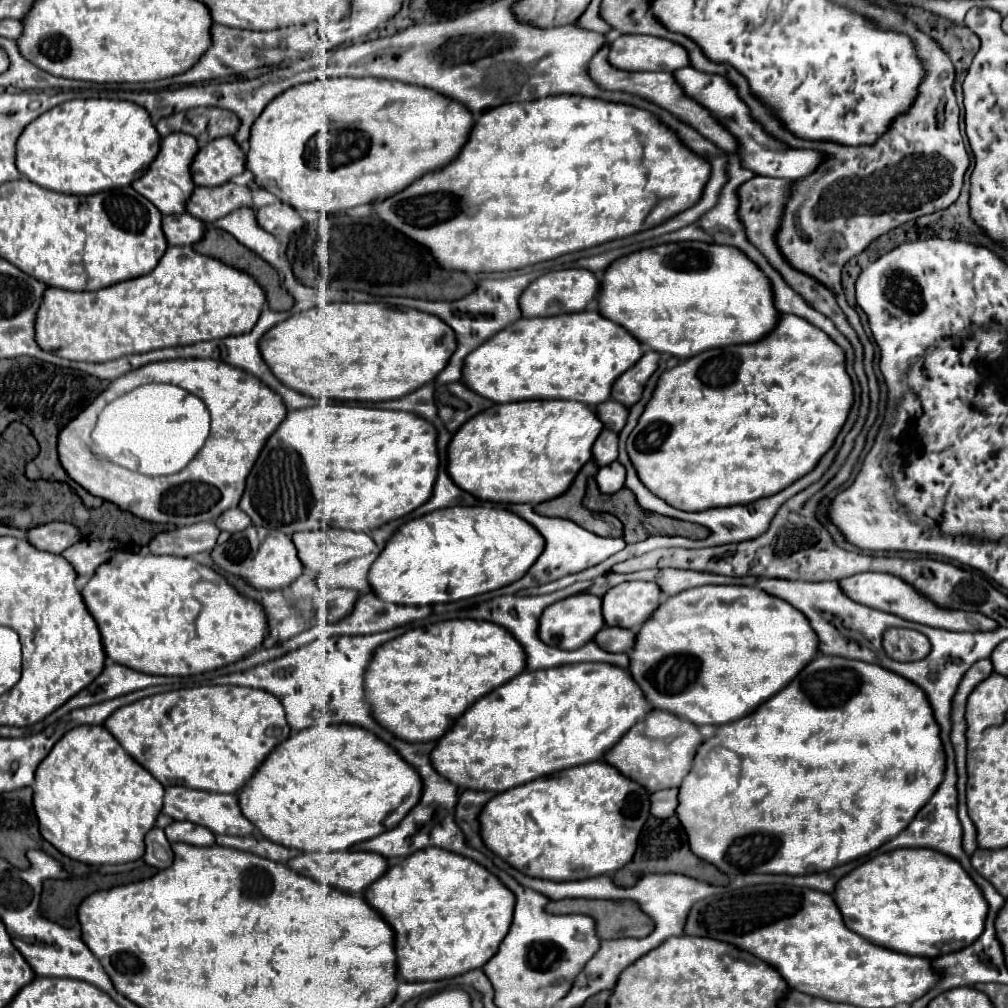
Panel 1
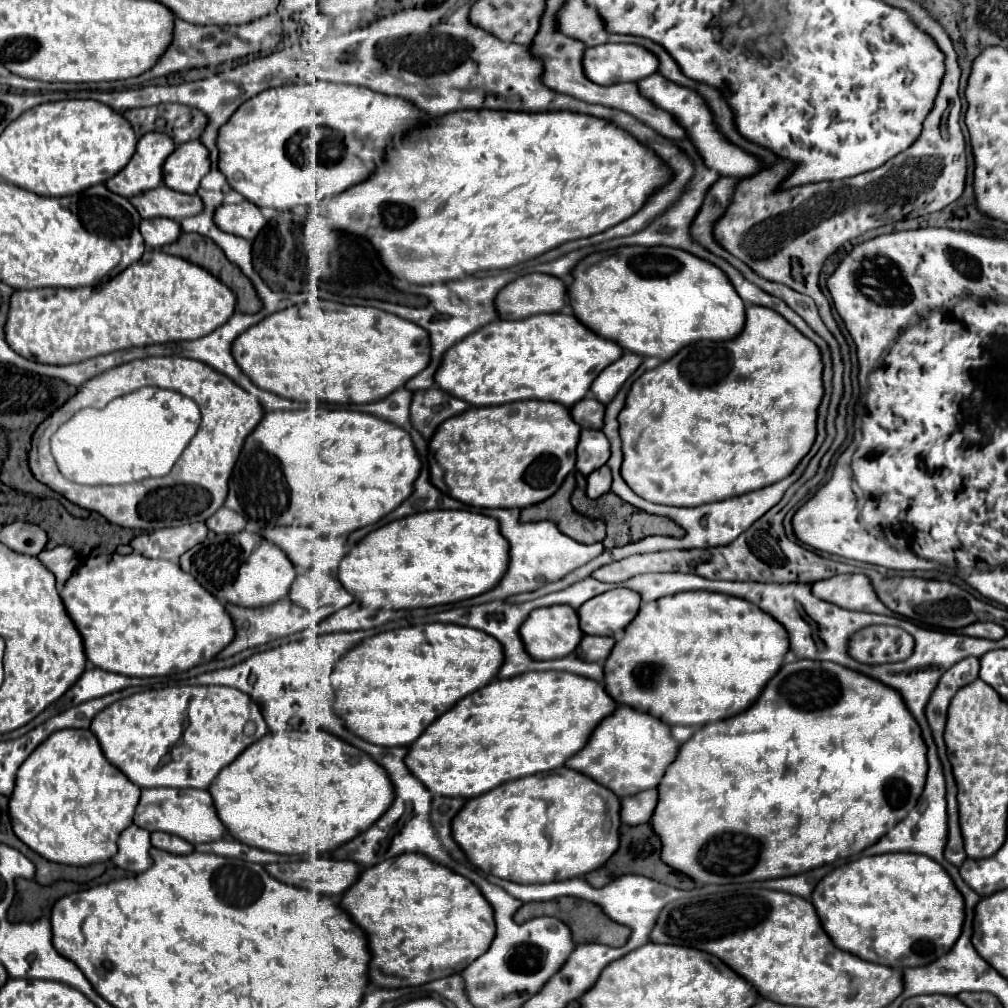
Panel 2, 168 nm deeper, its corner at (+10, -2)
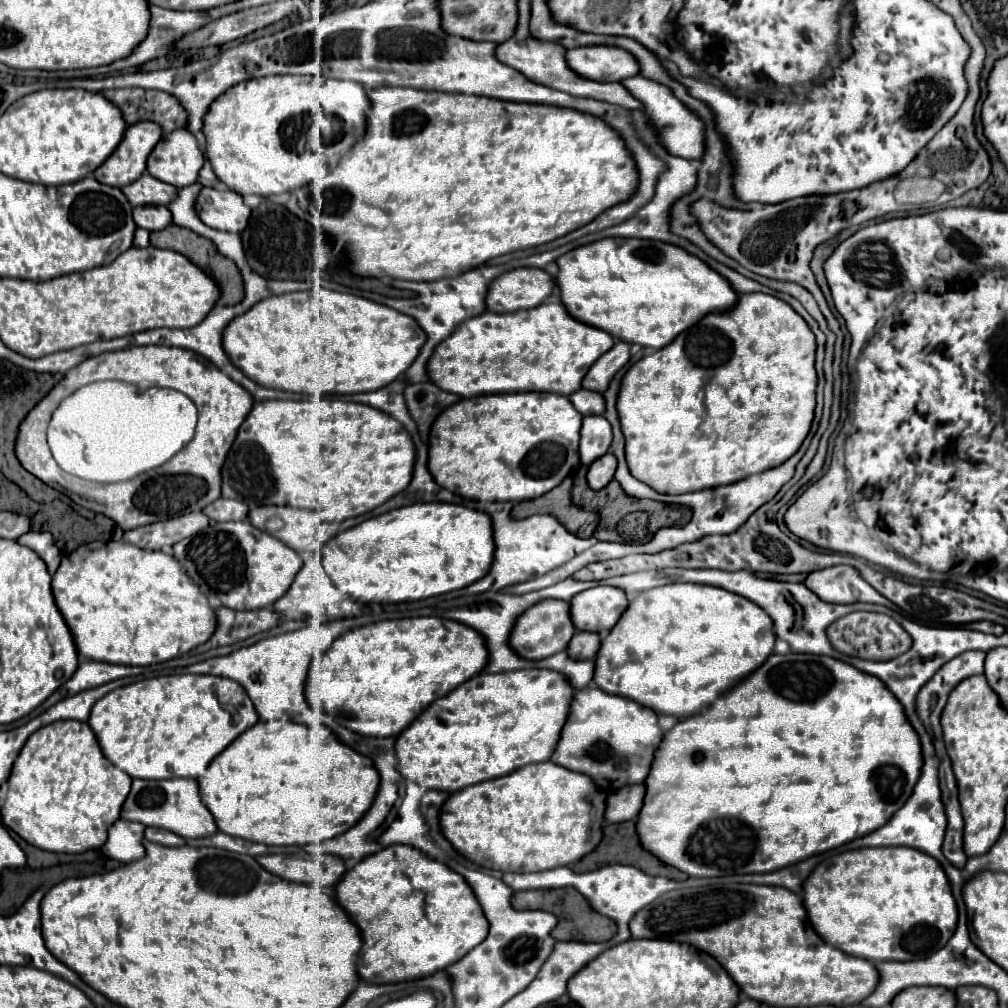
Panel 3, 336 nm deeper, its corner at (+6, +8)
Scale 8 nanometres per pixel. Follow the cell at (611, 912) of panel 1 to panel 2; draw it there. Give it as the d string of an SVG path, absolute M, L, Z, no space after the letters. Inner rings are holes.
M561 897L561 899L555 899L555 901L547 901L547 903L523 903L523 907L515 913L515 921L523 923L523 921L533 919L537 915L551 915L551 917L563 919L563 923L567 923L571 927L573 939L577 943L593 941L593 943L603 943L603 945L611 945L611 947L623 947L627 943L629 935L631 935L629 927L619 925L613 919L609 919L599 905L589 903L589 901L581 901L581 899L575 899L575 897Z

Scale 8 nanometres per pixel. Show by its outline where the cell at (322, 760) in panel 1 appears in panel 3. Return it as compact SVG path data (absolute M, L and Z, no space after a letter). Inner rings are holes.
M259 721L255 723L251 729L247 729L245 733L241 733L229 747L227 751L221 751L211 765L207 767L207 771L197 779L199 783L199 795L203 805L211 811L215 825L219 831L233 835L233 837L241 837L247 841L255 841L255 843L265 843L265 845L307 845L307 843L321 843L327 841L331 837L337 837L339 833L345 833L347 829L351 829L351 825L355 825L355 821L359 821L359 817L363 817L363 813L371 807L371 801L375 799L375 793L379 789L379 773L373 767L373 763L367 757L361 757L359 753L351 751L349 747L345 747L343 743L339 743L333 733L325 727L325 725L299 725L293 721Z

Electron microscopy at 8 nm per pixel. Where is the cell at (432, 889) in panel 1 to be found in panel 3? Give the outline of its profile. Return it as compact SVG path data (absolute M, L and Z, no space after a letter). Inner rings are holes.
M393 845L373 853L349 869L335 887L337 903L345 909L351 921L359 927L363 937L363 947L359 953L359 977L367 983L401 983L427 977L447 965L459 961L475 945L479 945L489 923L471 891L467 881L451 871L447 865L429 859L417 849L407 845Z

